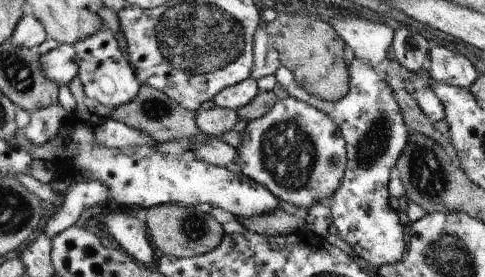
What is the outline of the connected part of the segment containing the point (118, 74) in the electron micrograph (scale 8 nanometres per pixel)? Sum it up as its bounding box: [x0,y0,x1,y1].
[68,23,140,109]

